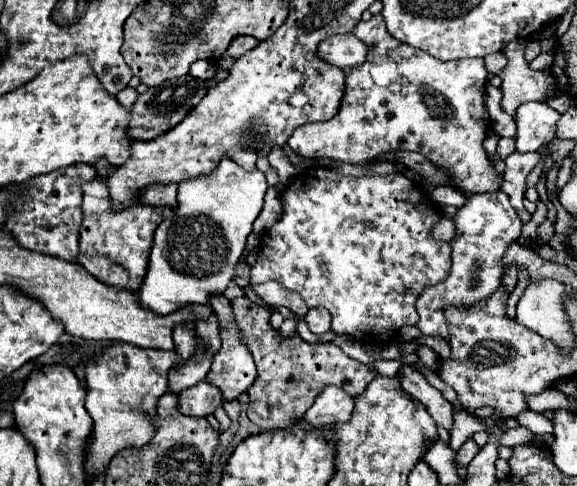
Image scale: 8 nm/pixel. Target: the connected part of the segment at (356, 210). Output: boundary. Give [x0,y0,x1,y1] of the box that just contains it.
[250,166,450,344]

